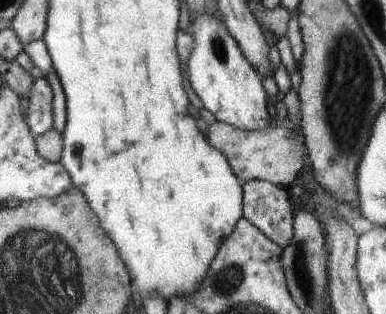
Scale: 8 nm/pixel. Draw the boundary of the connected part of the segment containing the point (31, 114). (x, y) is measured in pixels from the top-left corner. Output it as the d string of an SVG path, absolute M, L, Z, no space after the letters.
M46 77L35 78L26 114L28 128L35 137L46 134L54 126L52 97L52 88Z

